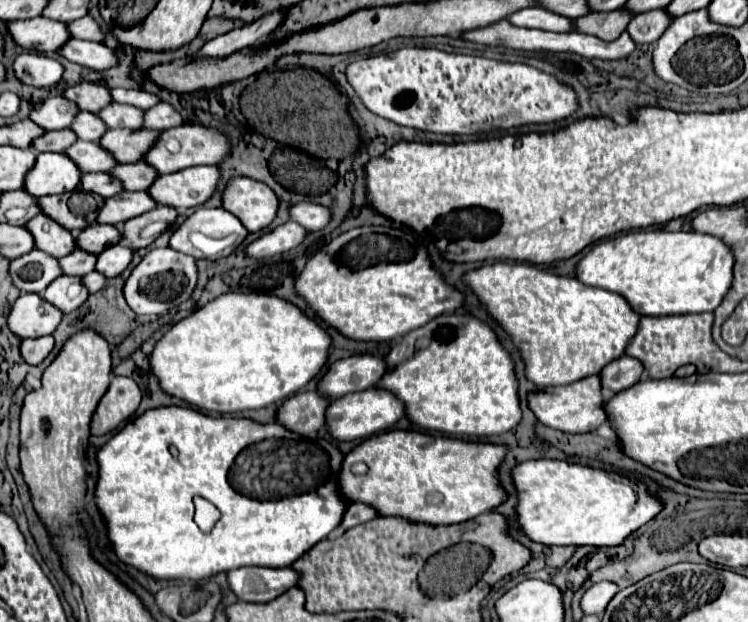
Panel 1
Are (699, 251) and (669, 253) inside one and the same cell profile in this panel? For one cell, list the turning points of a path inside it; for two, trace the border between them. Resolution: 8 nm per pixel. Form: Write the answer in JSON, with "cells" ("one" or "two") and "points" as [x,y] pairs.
{"cells":"one","points":[[684,253]]}

